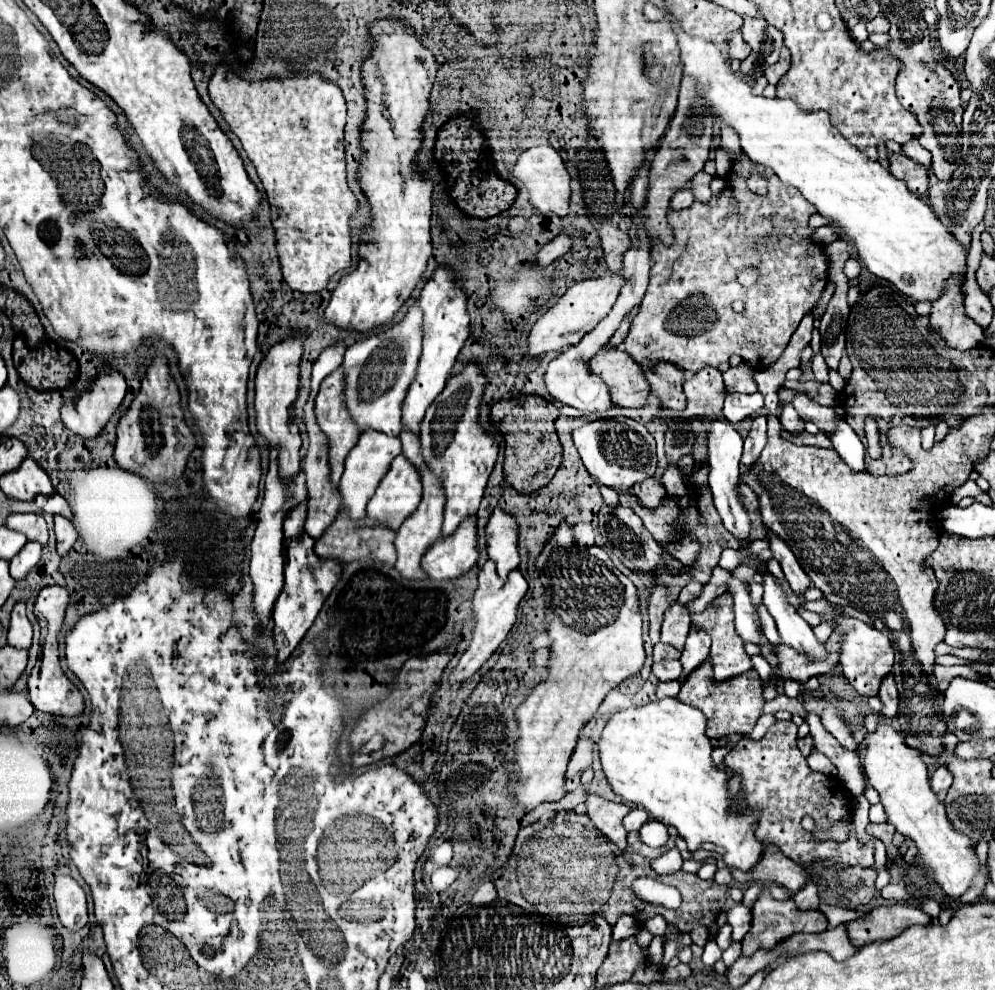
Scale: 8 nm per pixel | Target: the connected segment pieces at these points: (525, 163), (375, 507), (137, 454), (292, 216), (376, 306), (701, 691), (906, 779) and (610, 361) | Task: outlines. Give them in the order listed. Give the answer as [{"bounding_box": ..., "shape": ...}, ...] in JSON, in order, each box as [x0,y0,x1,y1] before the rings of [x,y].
[{"bounding_box":[511,143,571,217],"shape":[[[549,143],[523,151],[511,173],[517,179],[521,179],[525,187],[529,187],[531,205],[537,207],[541,213],[555,213],[561,217],[569,215],[569,199],[571,199],[569,181],[571,181],[571,177],[567,173],[567,167],[565,167],[561,155]]]},{"bounding_box":[367,453,421,531],"shape":[[[401,453],[367,503],[367,517],[397,531],[421,501],[421,477]]]},{"bounding_box":[115,355,195,481],"shape":[[[155,355],[141,381],[137,397],[117,423],[115,461],[117,465],[121,465],[121,469],[143,475],[151,481],[175,481],[177,477],[181,477],[187,457],[193,449],[195,435],[185,423],[179,387],[169,373],[167,357]]]},{"bounding_box":[209,63,357,293],"shape":[[[219,63],[209,81],[209,95],[221,109],[231,131],[241,139],[243,149],[247,151],[265,187],[271,209],[271,225],[277,237],[277,257],[285,281],[291,289],[301,293],[317,293],[325,289],[327,281],[337,271],[351,265],[349,217],[357,209],[357,201],[349,191],[345,173],[343,127],[347,109],[341,89],[319,73],[249,81],[229,71],[225,63]]]},{"bounding_box":[325,17,437,329],"shape":[[[385,17],[385,19],[375,19],[373,23],[369,23],[369,33],[367,33],[367,35],[369,35],[369,39],[371,39],[373,43],[371,43],[371,53],[367,55],[367,59],[365,59],[363,65],[361,65],[361,69],[363,69],[363,89],[365,89],[367,111],[365,111],[365,121],[363,121],[363,125],[361,125],[361,137],[359,137],[363,155],[361,155],[361,159],[359,159],[357,181],[359,181],[359,185],[361,185],[363,195],[367,197],[367,201],[369,201],[369,205],[371,205],[371,223],[369,223],[369,225],[361,231],[361,235],[359,235],[359,265],[357,265],[357,269],[355,269],[353,273],[341,277],[339,285],[337,285],[335,291],[333,291],[331,303],[329,303],[329,307],[325,309],[325,317],[327,317],[329,321],[333,321],[335,325],[343,327],[343,329],[373,329],[373,327],[383,325],[385,321],[389,321],[389,319],[399,311],[399,307],[409,299],[409,295],[411,295],[411,291],[415,289],[415,285],[419,283],[419,279],[421,279],[425,267],[427,267],[427,259],[429,259],[429,255],[431,255],[431,233],[429,233],[431,225],[429,225],[429,221],[431,221],[433,181],[431,181],[431,179],[425,179],[425,177],[421,177],[421,175],[417,173],[415,157],[417,157],[417,153],[419,153],[421,147],[423,147],[423,121],[425,121],[425,115],[427,115],[427,111],[429,111],[429,93],[431,93],[435,75],[437,75],[437,61],[435,61],[433,53],[431,53],[427,47],[421,45],[415,29],[413,29],[409,23],[401,21],[401,19],[389,19],[389,17]]]},{"bounding_box":[677,659,763,739],"shape":[[[709,659],[703,661],[697,671],[689,673],[685,681],[681,683],[681,691],[677,699],[681,703],[693,705],[707,717],[707,735],[711,739],[723,739],[727,735],[739,733],[747,735],[763,711],[763,697],[761,697],[761,685],[757,685],[759,675],[755,669],[745,673],[745,677],[733,677],[733,681],[725,681],[725,685],[713,685],[713,669],[709,669]]]},{"bounding_box":[863,725,979,899],"shape":[[[879,725],[873,735],[865,737],[865,741],[867,747],[863,769],[867,785],[879,791],[889,823],[901,835],[907,835],[917,843],[919,859],[923,861],[925,869],[949,897],[959,899],[971,887],[971,881],[979,871],[977,855],[969,847],[969,837],[953,829],[945,815],[943,803],[939,803],[931,791],[927,765],[921,761],[921,753],[907,747],[903,737],[891,725]]]},{"bounding_box":[591,349,651,407],"shape":[[[605,349],[591,363],[591,373],[599,375],[611,389],[611,401],[619,407],[645,407],[651,395],[641,365],[621,349]]]}]

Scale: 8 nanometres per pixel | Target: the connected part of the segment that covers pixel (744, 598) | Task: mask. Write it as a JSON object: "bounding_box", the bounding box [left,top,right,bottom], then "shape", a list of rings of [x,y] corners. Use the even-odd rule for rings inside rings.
{"bounding_box":[729,579,761,645],"shape":[[[739,579],[729,581],[729,591],[735,599],[735,627],[743,641],[761,645],[761,621],[757,615],[757,609],[749,597],[751,589]]]}

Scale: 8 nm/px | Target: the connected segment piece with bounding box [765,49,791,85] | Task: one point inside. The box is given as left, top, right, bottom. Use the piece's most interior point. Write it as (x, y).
(775, 72)

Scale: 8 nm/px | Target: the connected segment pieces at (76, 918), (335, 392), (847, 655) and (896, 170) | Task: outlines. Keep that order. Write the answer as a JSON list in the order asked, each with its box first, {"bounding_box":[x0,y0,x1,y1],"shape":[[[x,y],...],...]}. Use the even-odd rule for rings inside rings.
[{"bounding_box":[55,875,87,931],"shape":[[[61,875],[55,879],[55,907],[59,921],[69,931],[79,931],[87,925],[87,897],[73,877]]]},{"bounding_box":[315,367,359,485],"shape":[[[337,367],[325,381],[321,383],[317,401],[315,401],[315,411],[317,411],[317,423],[323,429],[323,433],[329,439],[329,463],[331,463],[331,481],[333,485],[339,485],[339,479],[343,475],[343,463],[351,447],[355,447],[359,439],[359,429],[353,425],[353,419],[349,417],[349,409],[345,409],[345,397],[341,397],[341,389],[345,389],[345,373],[341,373],[341,367]]]},{"bounding_box":[835,617,893,697],"shape":[[[839,617],[839,625],[835,633],[843,633],[843,649],[841,649],[841,671],[847,677],[847,681],[855,687],[855,691],[863,697],[871,697],[879,693],[879,685],[883,677],[887,677],[893,671],[893,647],[887,635],[881,631],[865,625],[863,621],[851,619],[851,617]]]},{"bounding_box":[889,155,929,195],"shape":[[[889,155],[889,163],[891,163],[891,173],[897,179],[905,181],[905,185],[915,195],[923,195],[929,189],[929,173],[917,161],[905,155]]]}]

